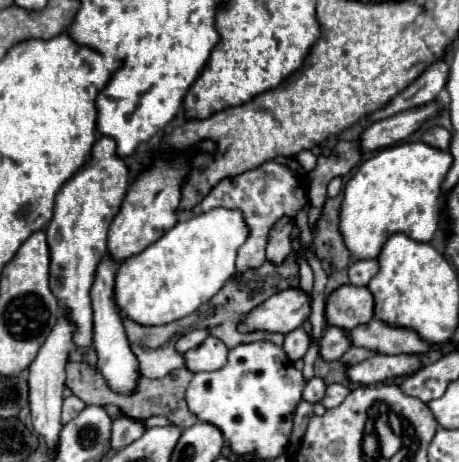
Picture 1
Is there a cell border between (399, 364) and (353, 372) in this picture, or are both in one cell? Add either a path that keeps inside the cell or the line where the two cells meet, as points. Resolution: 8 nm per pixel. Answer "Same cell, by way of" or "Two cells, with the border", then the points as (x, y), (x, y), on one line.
Same cell, by way of (384, 363)

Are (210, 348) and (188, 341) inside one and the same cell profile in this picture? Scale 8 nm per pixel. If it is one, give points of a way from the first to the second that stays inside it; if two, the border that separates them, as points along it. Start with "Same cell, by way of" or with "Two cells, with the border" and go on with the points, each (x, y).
Two cells, with the border (184, 354), (201, 345), (210, 334)

